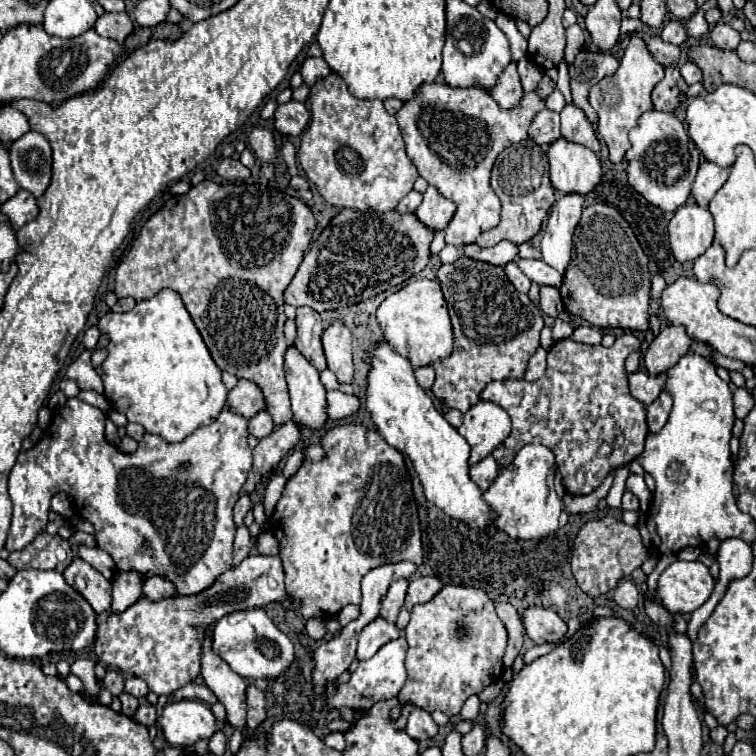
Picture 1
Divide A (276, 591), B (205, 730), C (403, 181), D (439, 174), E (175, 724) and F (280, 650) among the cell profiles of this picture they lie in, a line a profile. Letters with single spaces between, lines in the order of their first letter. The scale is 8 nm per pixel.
A
B E
C
D
F

